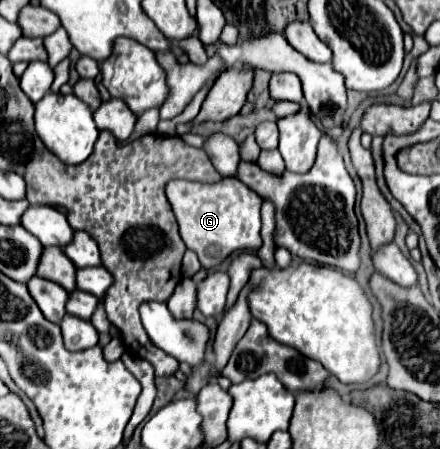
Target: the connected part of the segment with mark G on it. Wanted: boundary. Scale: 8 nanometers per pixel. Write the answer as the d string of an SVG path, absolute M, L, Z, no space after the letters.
M223 178L217 184L171 180L165 192L185 246L199 256L203 268L219 266L233 252L257 252L261 248L261 198L239 178Z

